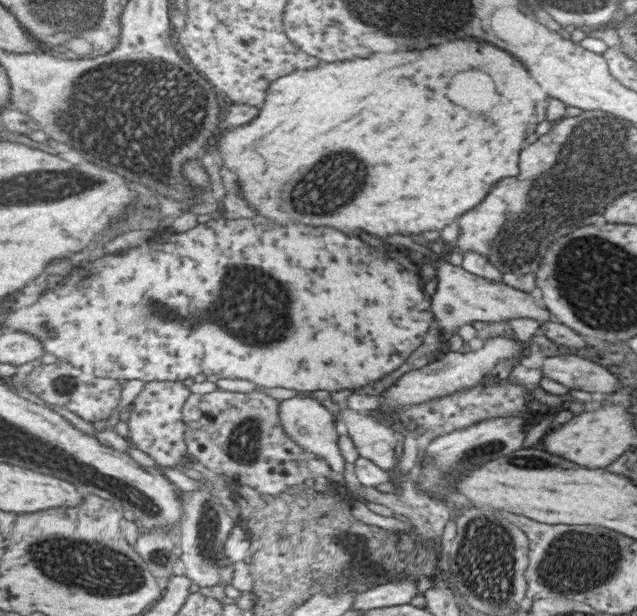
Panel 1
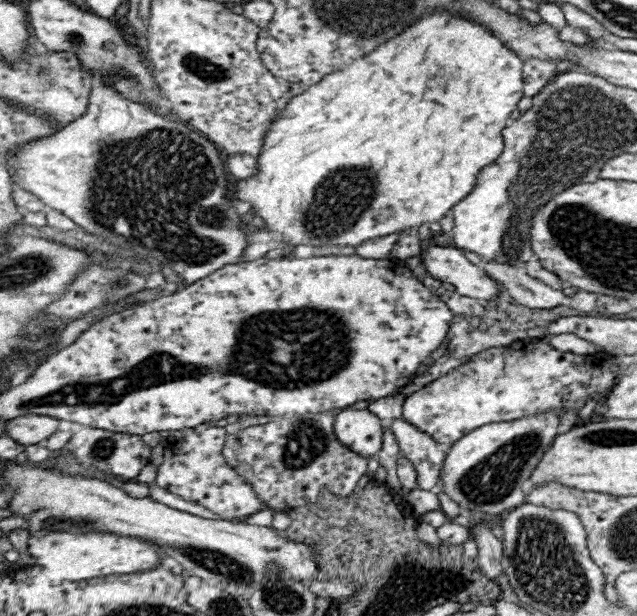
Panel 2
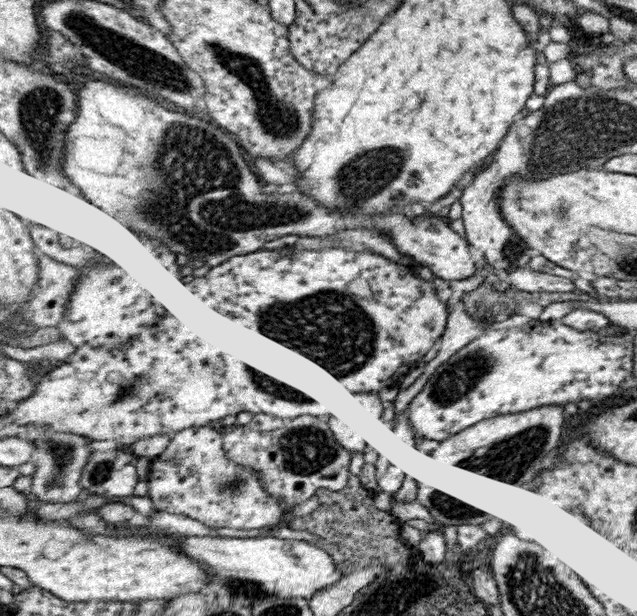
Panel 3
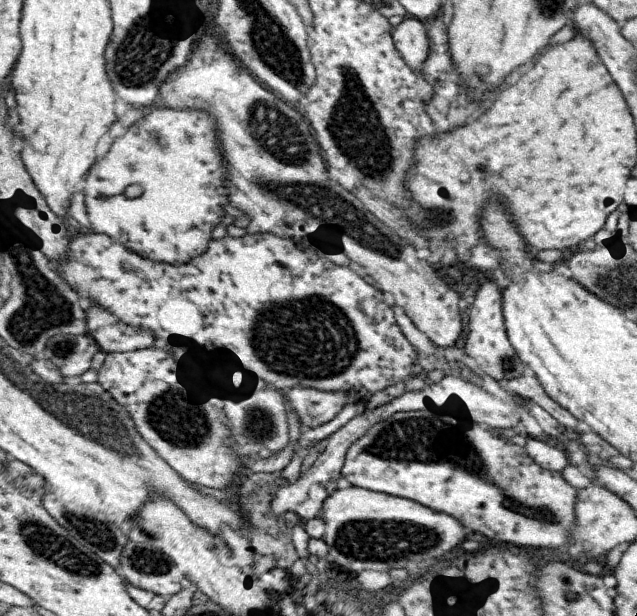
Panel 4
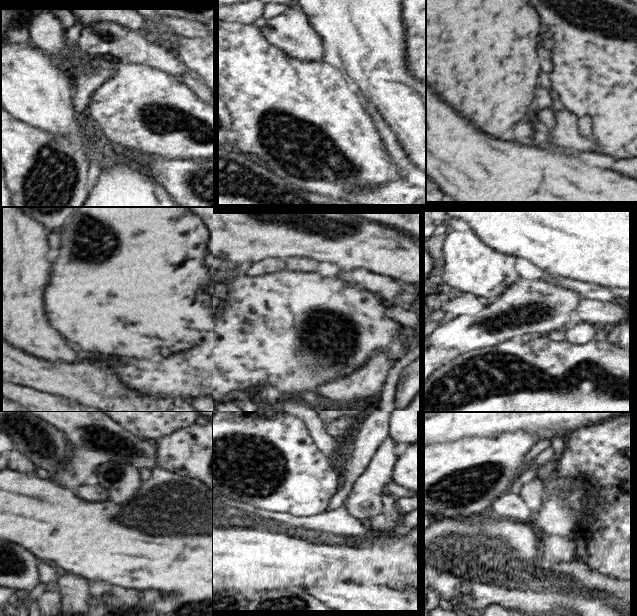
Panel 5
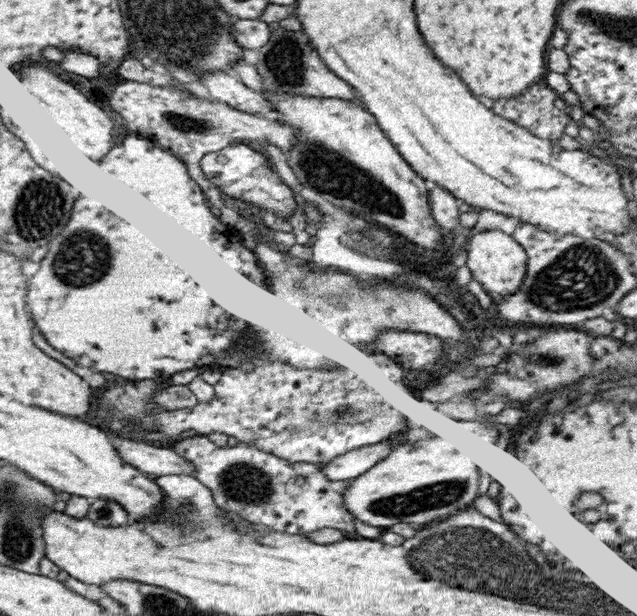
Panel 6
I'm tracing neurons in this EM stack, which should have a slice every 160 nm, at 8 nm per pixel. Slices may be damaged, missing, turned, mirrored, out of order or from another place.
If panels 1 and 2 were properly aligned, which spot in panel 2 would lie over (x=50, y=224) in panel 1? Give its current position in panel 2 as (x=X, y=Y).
(x=50, y=298)

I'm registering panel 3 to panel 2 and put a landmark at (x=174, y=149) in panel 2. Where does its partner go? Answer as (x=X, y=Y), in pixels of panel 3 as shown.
(x=185, y=137)

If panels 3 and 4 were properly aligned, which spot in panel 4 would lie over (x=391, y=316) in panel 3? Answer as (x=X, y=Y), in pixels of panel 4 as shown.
(x=373, y=347)

